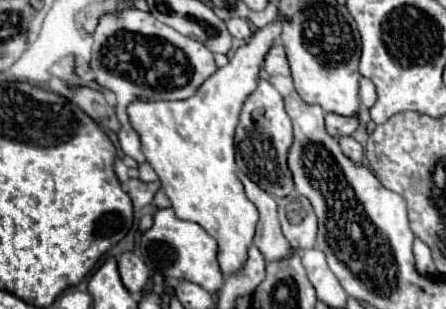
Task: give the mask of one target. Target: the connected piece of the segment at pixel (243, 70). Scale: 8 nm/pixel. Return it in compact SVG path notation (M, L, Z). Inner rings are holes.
M279 19L263 29L259 29L251 39L239 47L233 55L233 59L217 69L201 87L199 91L183 101L133 101L127 107L131 125L135 131L141 135L141 145L147 161L159 175L161 187L165 195L171 201L171 207L175 215L183 221L193 221L199 223L211 237L215 237L219 249L217 249L217 261L221 267L223 275L235 275L239 267L243 267L243 259L247 259L247 247L251 247L251 239L255 237L255 225L259 219L259 213L255 211L255 205L245 197L243 183L237 177L237 167L235 167L235 127L239 121L239 111L249 93L255 91L257 79L259 79L259 69L263 63L265 53L269 47L277 41L281 33L281 23Z

